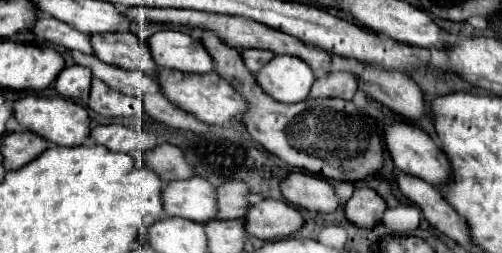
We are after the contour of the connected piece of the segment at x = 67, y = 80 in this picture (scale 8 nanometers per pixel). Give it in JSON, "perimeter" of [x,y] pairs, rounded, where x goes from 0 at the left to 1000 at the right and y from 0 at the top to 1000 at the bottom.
{"perimeter":[[[143,257],[120,281],[120,296],[108,320],[108,344],[131,391],[167,391],[179,368],[179,320],[183,289],[175,281],[175,265]]]}

